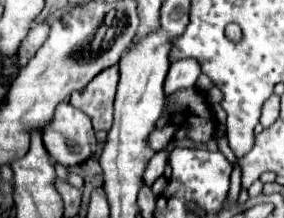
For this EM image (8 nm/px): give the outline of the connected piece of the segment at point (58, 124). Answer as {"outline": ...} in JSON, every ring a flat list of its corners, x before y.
{"outline":[[70,103,58,105,52,123,42,133,42,141,52,161,62,163,64,167,84,163,96,147,90,119]]}

